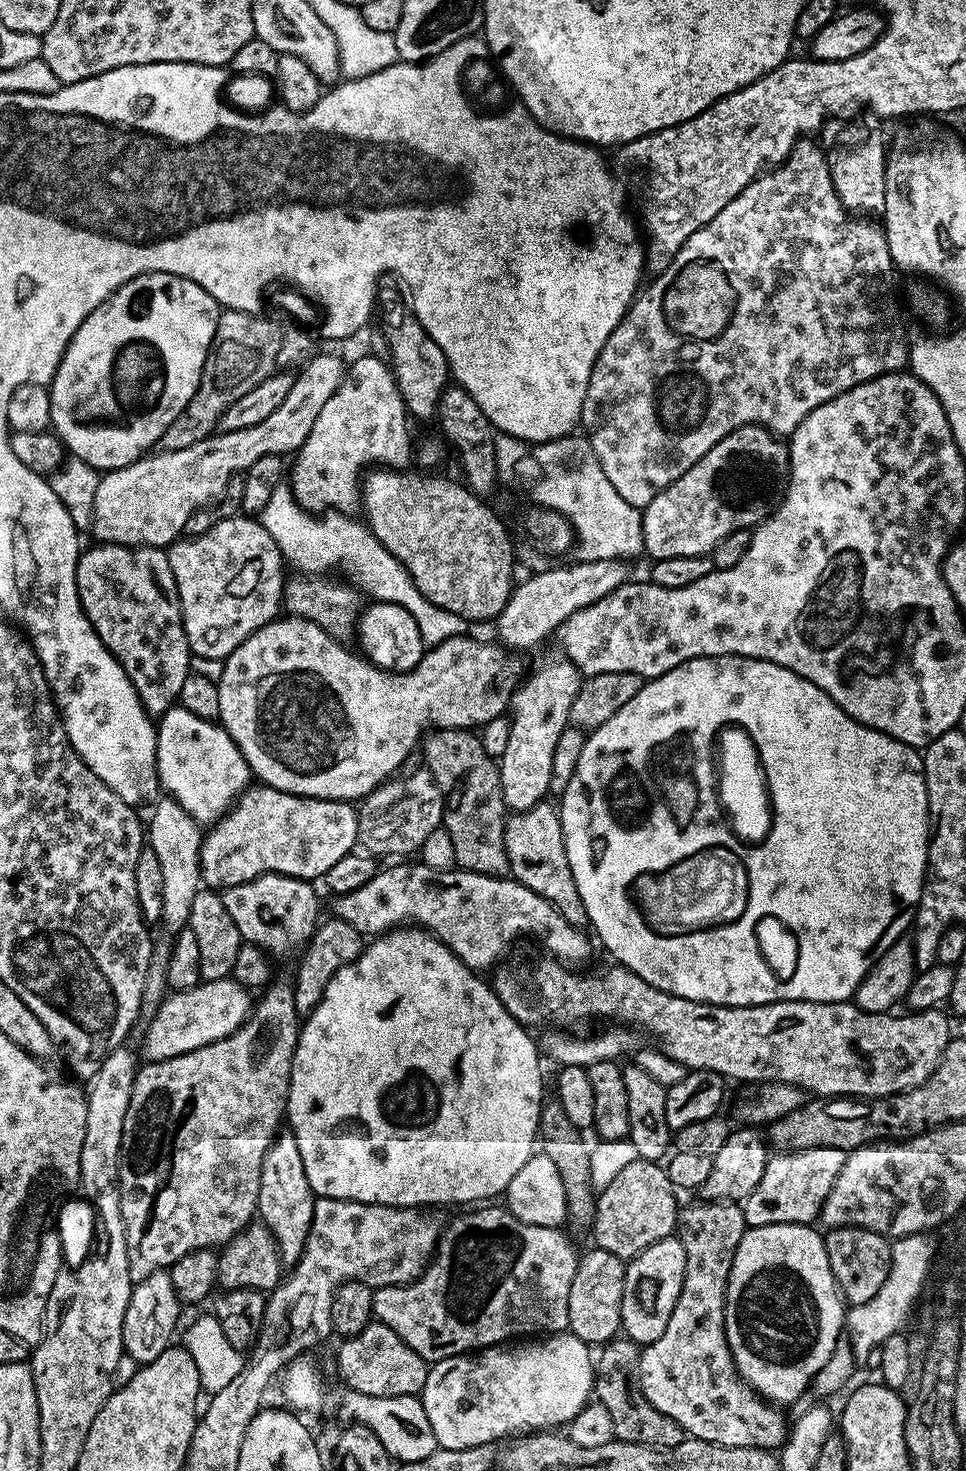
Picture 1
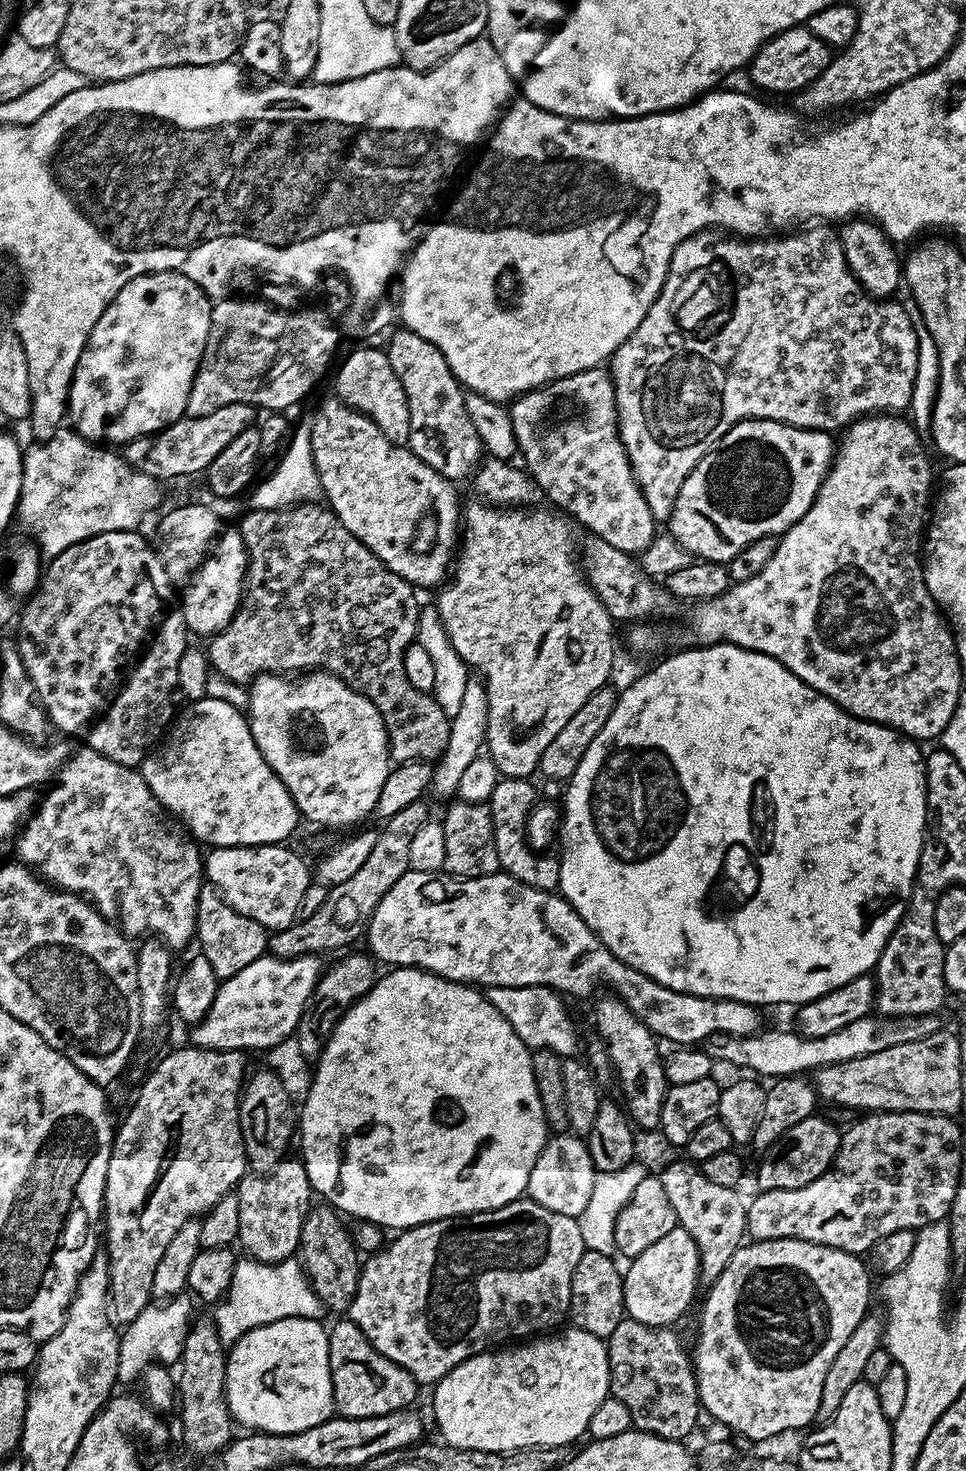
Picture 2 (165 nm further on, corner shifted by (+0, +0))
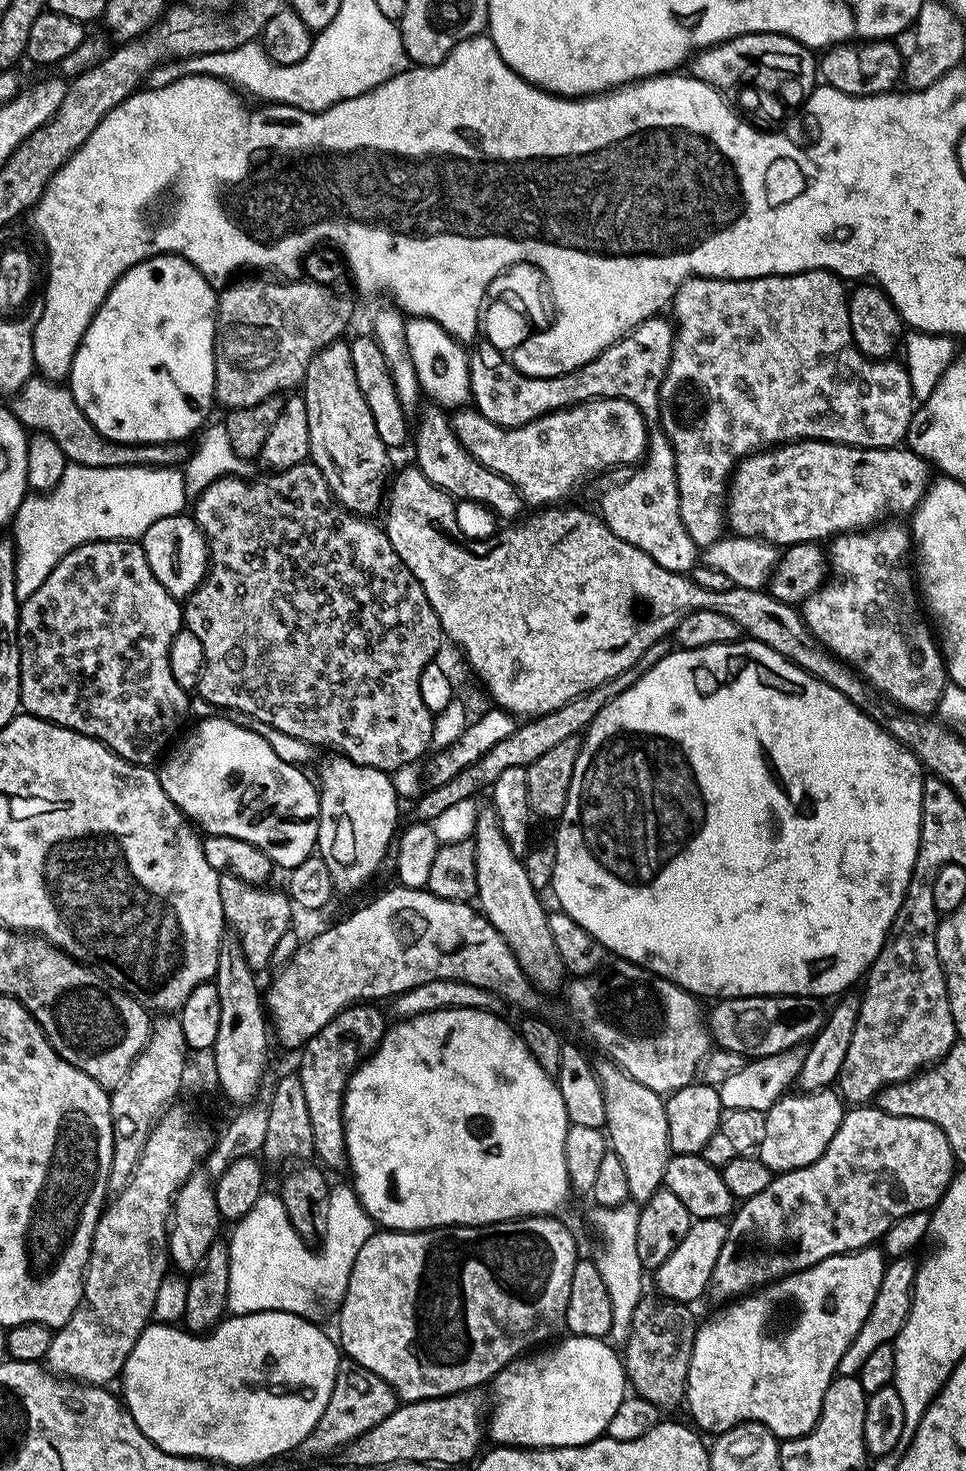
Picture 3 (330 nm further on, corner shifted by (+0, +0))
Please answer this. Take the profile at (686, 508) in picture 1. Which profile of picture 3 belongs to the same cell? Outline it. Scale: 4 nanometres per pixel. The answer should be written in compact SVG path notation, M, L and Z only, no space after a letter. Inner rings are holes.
M806 440L803 442L788 442L783 446L772 446L767 450L757 450L741 459L737 463L730 476L730 483L726 488L726 524L729 529L737 536L752 536L769 541L776 546L789 546L808 541L823 541L823 536L827 538L835 537L837 534L854 532L857 530L867 530L879 525L885 519L888 508L892 512L908 512L919 505L924 499L924 493L930 483L928 476L929 461L913 452L907 446L897 446L894 448L856 448L852 444L831 444L828 440Z

